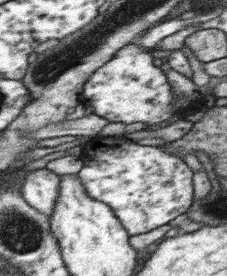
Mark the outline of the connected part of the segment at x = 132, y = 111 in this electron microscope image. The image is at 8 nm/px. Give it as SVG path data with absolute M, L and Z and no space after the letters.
M136 43L125 45L83 85L82 102L90 105L94 114L110 123L146 123L148 126L160 125L176 115L184 118L188 113L203 107L202 99L196 97L190 102L190 106L178 110L176 89L169 84L167 76L153 61L150 50Z

